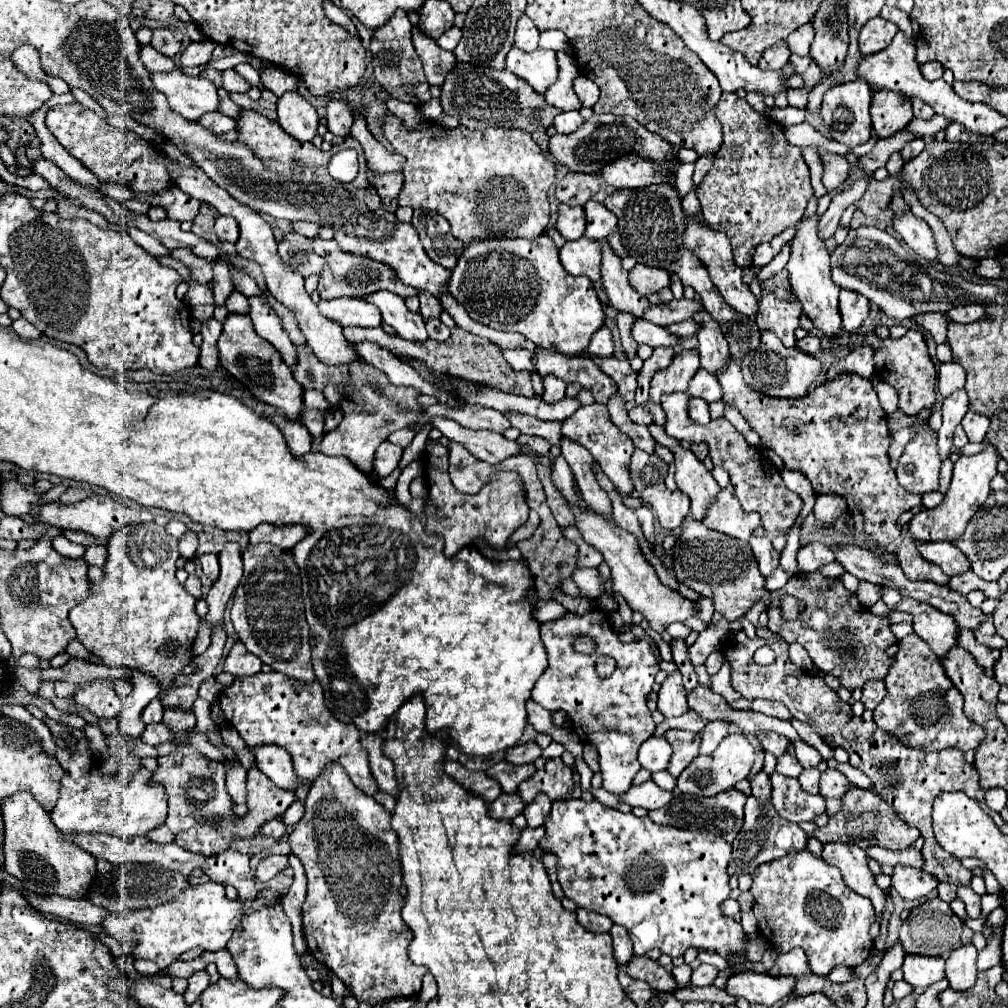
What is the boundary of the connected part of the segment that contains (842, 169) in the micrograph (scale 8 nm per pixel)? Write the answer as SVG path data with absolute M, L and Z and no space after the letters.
M816 148L822 166L824 166L824 174L822 174L822 184L828 192L836 192L846 178L850 176L850 162L846 160L846 156L840 154L830 154L824 148Z

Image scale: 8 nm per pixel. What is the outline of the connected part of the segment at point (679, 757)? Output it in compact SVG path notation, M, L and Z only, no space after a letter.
M668 730L666 740L672 746L672 758L668 762L668 772L672 776L680 776L680 772L696 758L700 748L700 734L688 732L688 730Z

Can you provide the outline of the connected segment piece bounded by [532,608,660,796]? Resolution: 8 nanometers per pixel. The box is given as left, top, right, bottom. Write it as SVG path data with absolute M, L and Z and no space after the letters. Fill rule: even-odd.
M596 608L582 616L568 612L558 620L544 622L540 632L548 652L548 668L532 688L532 700L550 712L562 710L568 714L580 740L594 744L600 754L598 762L604 778L602 788L618 796L624 794L640 770L640 762L636 758L638 748L654 734L656 728L646 706L646 698L654 686L654 676L660 670L650 652L650 644L646 640L624 644L614 632L610 618ZM578 634L588 634L594 638L594 654L578 654L572 648L574 636ZM598 656L612 656L616 660L616 670L608 678L600 678L596 674L594 666Z

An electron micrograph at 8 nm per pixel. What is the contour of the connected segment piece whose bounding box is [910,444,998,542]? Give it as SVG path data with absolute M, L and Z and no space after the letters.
M986 444L986 450L976 454L976 456L960 456L958 462L954 464L952 484L950 484L948 492L944 494L942 504L938 504L936 508L930 508L930 510L920 510L912 518L910 532L912 532L914 540L918 540L918 542L938 542L938 540L952 542L954 538L962 536L968 520L984 504L984 500L990 492L988 484L998 474L996 462L998 462L998 452L992 448L992 444Z

